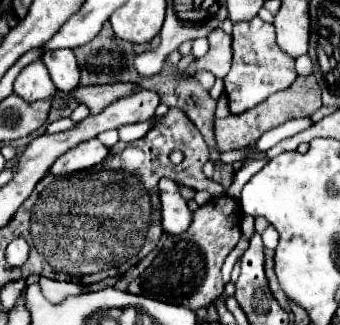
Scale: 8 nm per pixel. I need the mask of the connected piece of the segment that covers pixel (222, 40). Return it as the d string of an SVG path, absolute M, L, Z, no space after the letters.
M215 28L211 34L209 34L209 52L197 60L189 70L185 70L185 74L191 74L197 72L197 70L209 70L213 72L215 76L223 78L229 68L231 68L231 36L225 34L221 28Z

